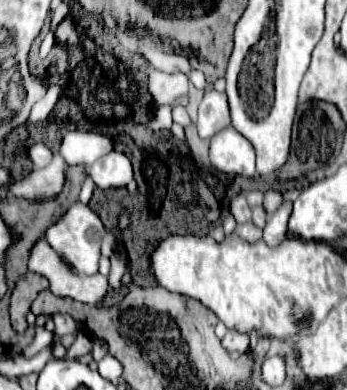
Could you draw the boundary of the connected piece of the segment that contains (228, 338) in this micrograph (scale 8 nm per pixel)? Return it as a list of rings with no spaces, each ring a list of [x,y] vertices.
[[[228,331],[222,339],[222,347],[228,351],[228,353],[246,353],[248,351],[248,335],[244,333],[238,333],[238,331]]]

